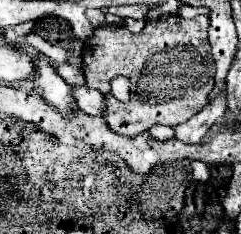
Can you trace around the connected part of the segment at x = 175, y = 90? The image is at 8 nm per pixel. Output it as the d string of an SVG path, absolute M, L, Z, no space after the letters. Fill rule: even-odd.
M168 16L158 22L146 22L140 34L132 34L126 26L100 26L94 30L90 42L84 44L84 64L82 72L86 76L86 86L100 90L106 96L102 118L110 124L110 130L120 136L138 136L154 124L164 122L186 122L198 114L208 104L208 94L214 88L214 60L208 44L208 18L180 18ZM116 76L130 78L130 100L120 102L110 94L110 82Z

